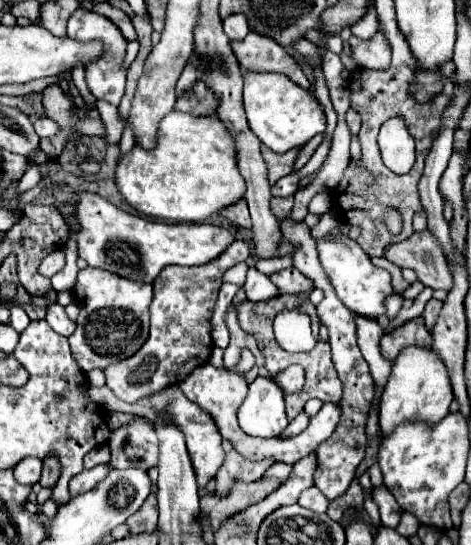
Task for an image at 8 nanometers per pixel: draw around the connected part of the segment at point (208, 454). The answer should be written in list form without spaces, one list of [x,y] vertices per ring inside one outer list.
[[[178,385],[168,386],[161,392],[152,394],[145,397],[133,404],[127,404],[123,400],[117,400],[117,396],[107,388],[107,386],[101,386],[101,388],[93,388],[91,386],[91,398],[93,402],[97,402],[99,406],[107,408],[107,410],[119,410],[119,412],[131,412],[131,414],[137,414],[137,416],[143,416],[147,420],[151,420],[155,424],[155,418],[157,418],[157,412],[167,412],[173,426],[177,426],[183,434],[185,434],[185,442],[187,442],[187,450],[189,450],[189,456],[191,456],[191,462],[193,462],[193,468],[195,468],[195,474],[197,474],[197,482],[199,486],[203,488],[219,470],[219,466],[223,464],[225,460],[225,454],[223,454],[223,448],[221,448],[221,434],[217,430],[217,424],[215,420],[205,412],[201,410],[197,404],[189,402],[183,392],[179,390]]]

